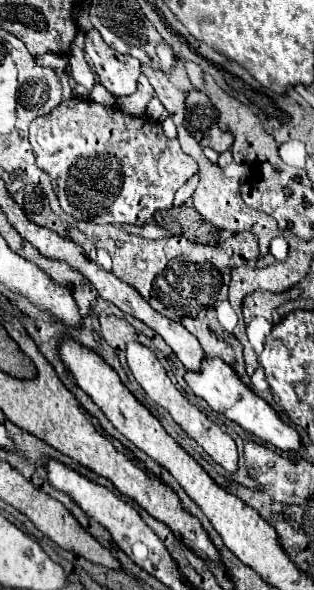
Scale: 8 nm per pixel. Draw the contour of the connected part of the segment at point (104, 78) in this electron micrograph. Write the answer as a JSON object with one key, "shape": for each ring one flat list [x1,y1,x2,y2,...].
{"shape":[[96,28,86,32,84,50,90,56,98,82,114,96,128,96,136,92,136,80,140,76,140,62,132,56,124,56,118,50,104,44]]}

